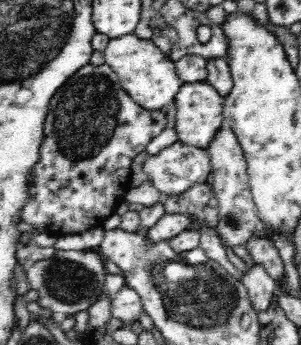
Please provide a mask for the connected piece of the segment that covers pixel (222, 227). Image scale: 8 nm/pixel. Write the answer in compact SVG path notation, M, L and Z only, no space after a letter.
M226 126L215 136L211 145L206 149L211 158L213 170L213 191L218 199L218 222L214 226L216 234L219 235L223 247L229 247L234 251L240 251L245 243L248 243L257 233L258 207L255 206L253 194L251 194L250 179L247 171L246 155L243 148L234 135L231 128Z

